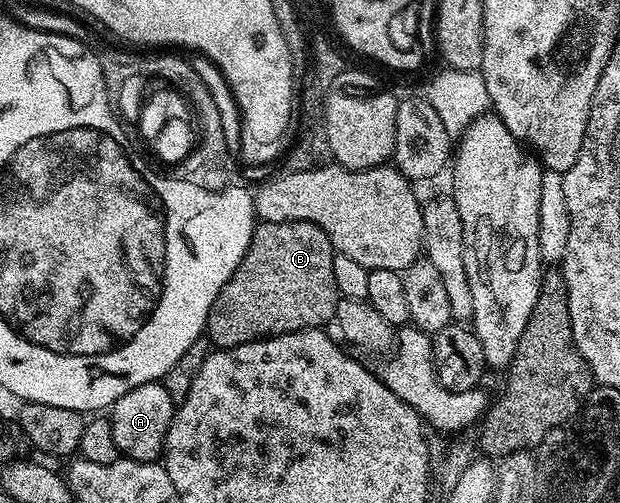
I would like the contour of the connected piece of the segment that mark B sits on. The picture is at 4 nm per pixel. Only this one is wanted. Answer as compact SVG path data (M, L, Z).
M258 222L244 260L240 260L228 284L220 288L208 312L204 334L209 339L211 347L227 350L245 342L255 342L257 338L287 334L293 330L317 330L325 327L327 325L325 322L333 323L340 295L336 284L332 281L331 261L332 247L328 236L316 224L311 222Z

